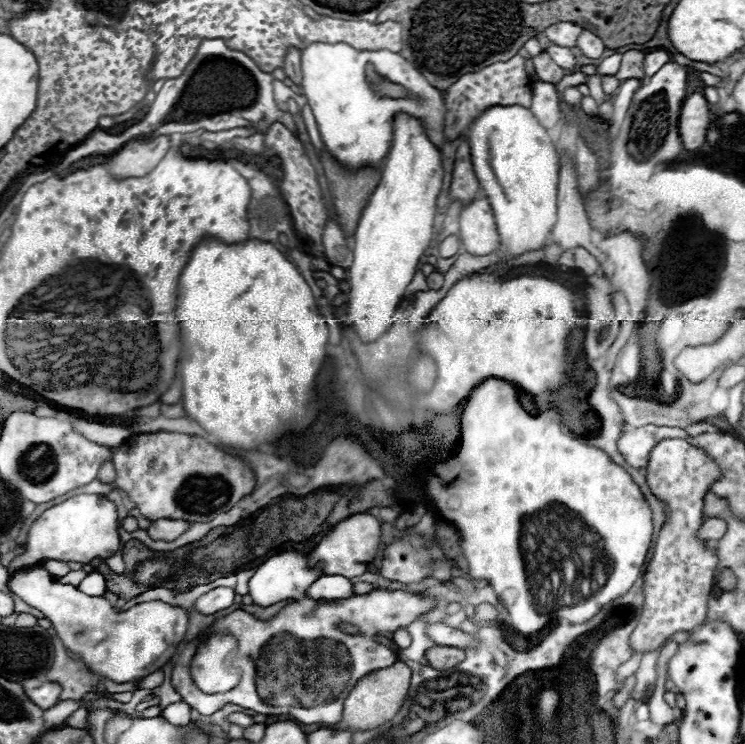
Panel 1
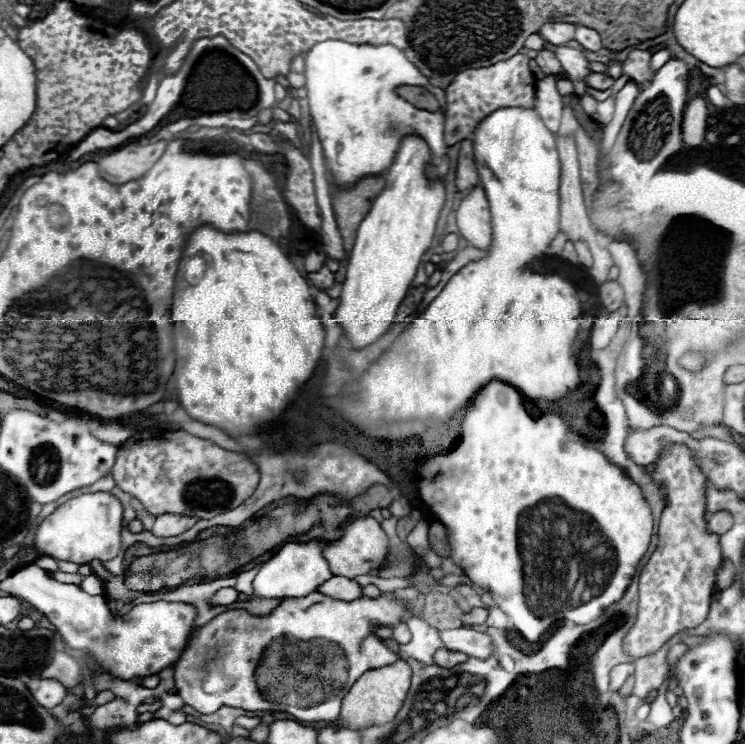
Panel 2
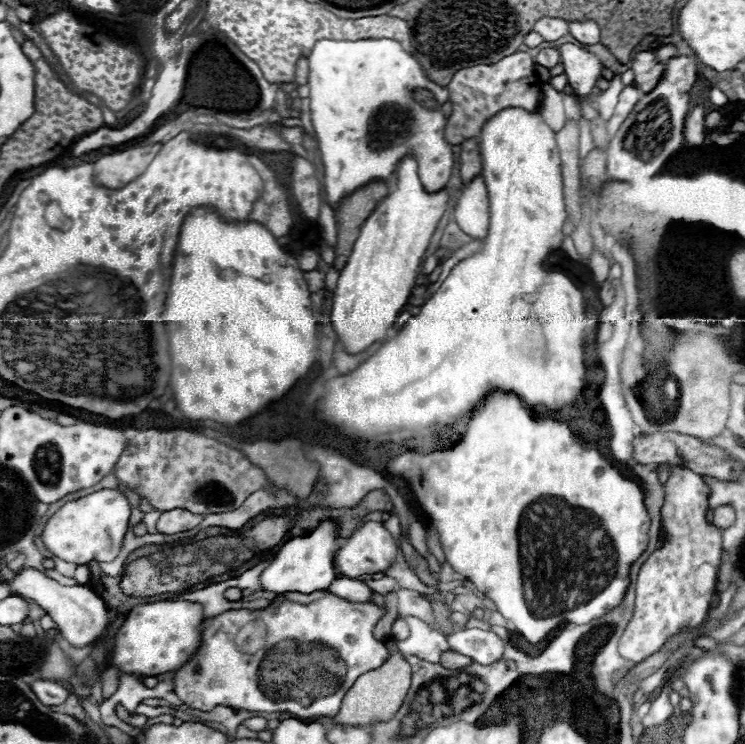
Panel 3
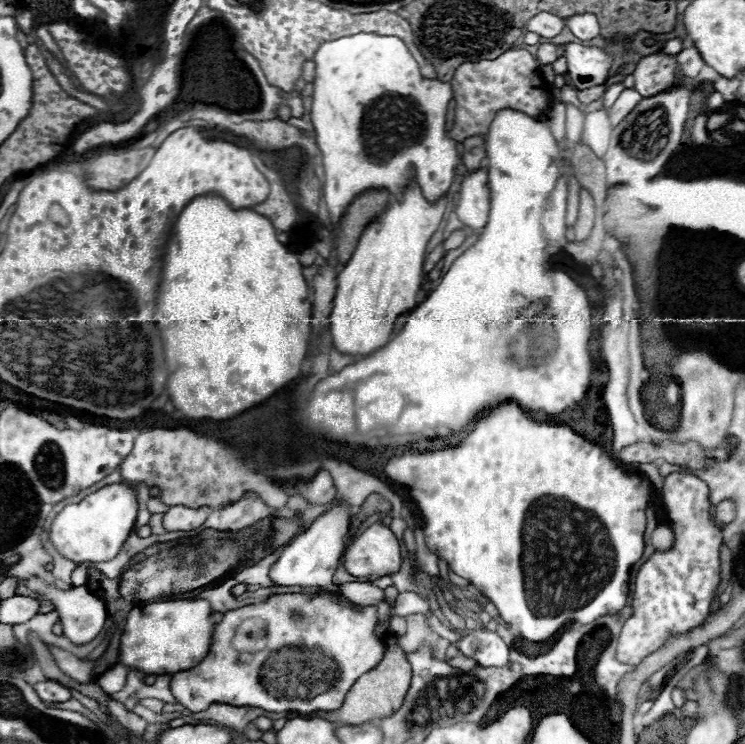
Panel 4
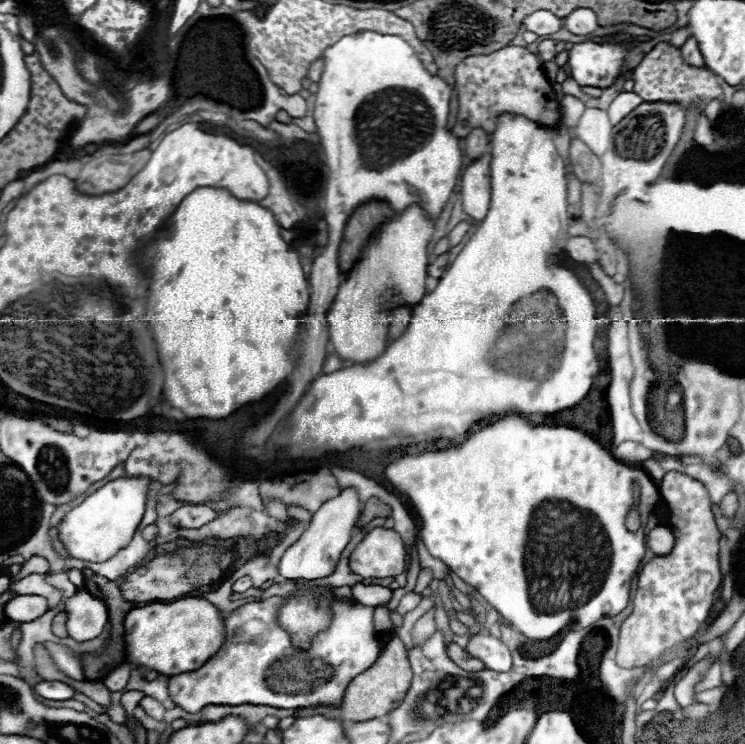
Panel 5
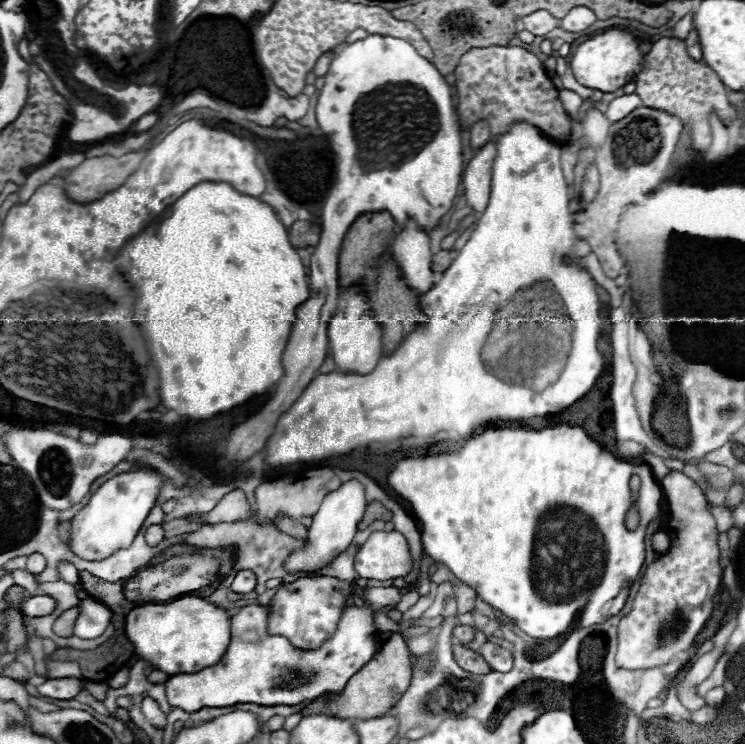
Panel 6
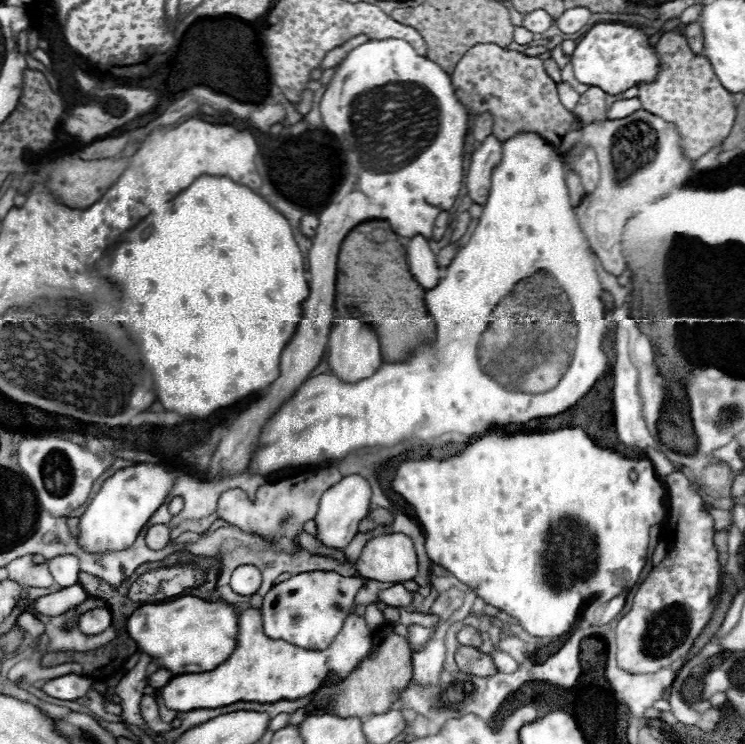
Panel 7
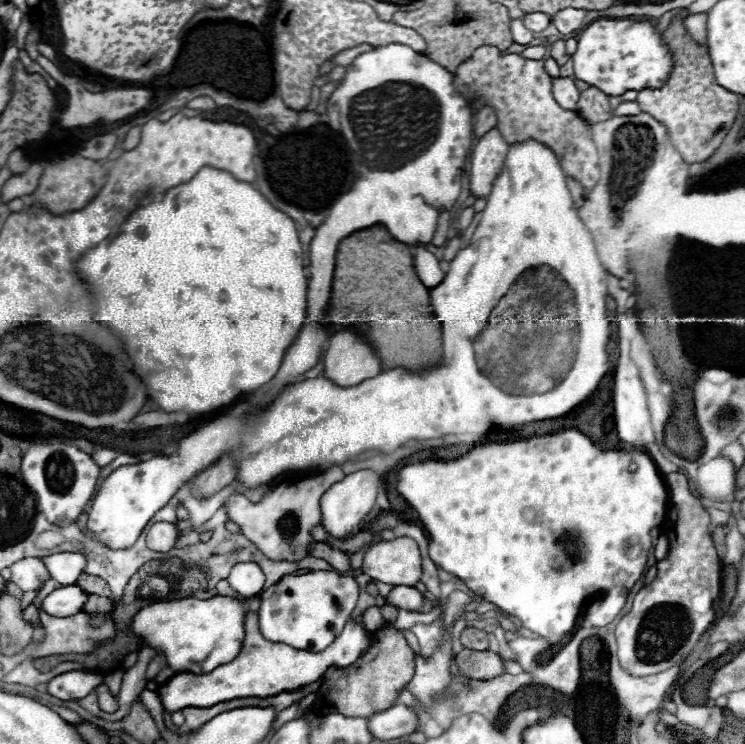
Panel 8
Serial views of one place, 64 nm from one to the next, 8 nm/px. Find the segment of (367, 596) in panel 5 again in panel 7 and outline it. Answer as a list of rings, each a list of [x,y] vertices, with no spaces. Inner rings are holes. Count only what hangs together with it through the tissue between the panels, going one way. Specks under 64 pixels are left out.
[[[396,584],[396,586],[392,586],[380,594],[380,602],[388,604],[388,606],[396,606],[396,608],[410,606],[412,598],[414,598],[414,592],[406,590],[402,584]]]

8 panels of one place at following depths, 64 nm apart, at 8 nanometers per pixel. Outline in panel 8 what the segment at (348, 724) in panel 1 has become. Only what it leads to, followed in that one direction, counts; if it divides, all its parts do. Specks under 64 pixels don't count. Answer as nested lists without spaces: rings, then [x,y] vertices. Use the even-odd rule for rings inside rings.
[[[392,626],[388,628],[380,628],[374,632],[374,642],[372,642],[372,654],[364,654],[362,658],[358,658],[352,666],[348,668],[330,668],[324,676],[324,684],[322,684],[322,692],[320,692],[320,700],[318,700],[318,708],[320,702],[324,704],[324,708],[320,708],[322,712],[336,712],[336,714],[344,714],[344,716],[356,716],[356,718],[368,718],[374,712],[382,712],[382,708],[390,708],[398,694],[404,690],[404,686],[410,682],[410,678],[414,676],[414,652],[408,646],[404,634]]]

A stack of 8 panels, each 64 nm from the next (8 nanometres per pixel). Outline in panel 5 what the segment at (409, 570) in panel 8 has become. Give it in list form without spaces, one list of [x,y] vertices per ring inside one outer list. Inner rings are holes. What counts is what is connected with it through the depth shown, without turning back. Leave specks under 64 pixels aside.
[[[374,528],[350,556],[350,568],[362,578],[390,578],[406,572],[406,546],[398,532]]]

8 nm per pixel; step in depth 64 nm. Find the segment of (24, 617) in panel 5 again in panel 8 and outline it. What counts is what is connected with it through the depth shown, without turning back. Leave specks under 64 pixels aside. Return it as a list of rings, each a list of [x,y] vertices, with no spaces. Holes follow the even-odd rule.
[[[64,586],[54,590],[42,600],[42,610],[50,616],[66,618],[82,612],[84,604],[88,600],[88,594],[80,586]]]

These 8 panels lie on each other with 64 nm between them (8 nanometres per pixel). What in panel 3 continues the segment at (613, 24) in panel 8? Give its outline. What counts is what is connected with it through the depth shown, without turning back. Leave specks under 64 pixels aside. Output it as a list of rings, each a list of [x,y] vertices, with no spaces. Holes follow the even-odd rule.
[[[562,44],[560,60],[564,62],[564,74],[568,78],[568,84],[578,96],[588,94],[602,78],[602,60],[576,44]]]

